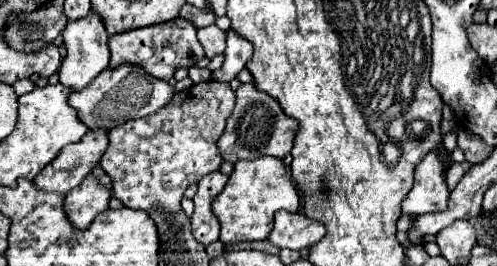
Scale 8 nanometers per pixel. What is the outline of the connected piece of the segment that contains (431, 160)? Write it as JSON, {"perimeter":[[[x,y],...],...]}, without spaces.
{"perimeter":[[[432,152],[416,166],[414,186],[402,200],[402,212],[420,216],[444,210],[448,196],[450,192],[446,186],[446,166],[442,164],[442,158]]]}

